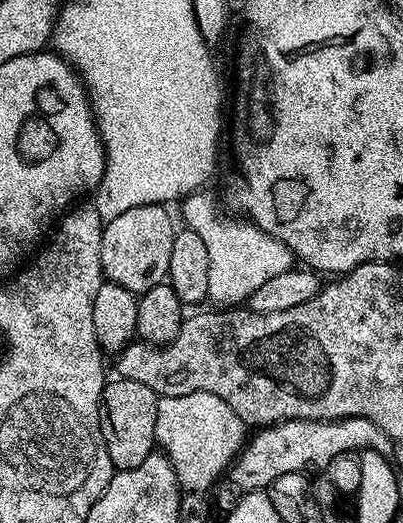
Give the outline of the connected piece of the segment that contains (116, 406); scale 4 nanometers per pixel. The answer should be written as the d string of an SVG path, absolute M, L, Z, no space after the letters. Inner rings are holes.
M121 377L111 378L102 388L100 425L108 457L115 469L136 469L144 457L155 454L154 434L159 398L156 392L148 389L148 385L140 385L140 381L128 381Z

